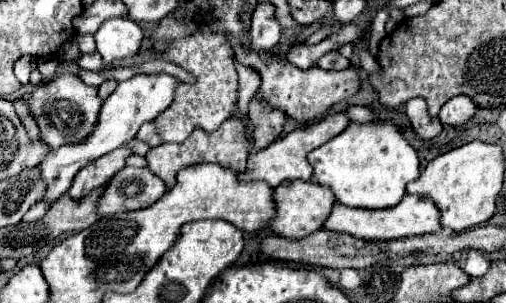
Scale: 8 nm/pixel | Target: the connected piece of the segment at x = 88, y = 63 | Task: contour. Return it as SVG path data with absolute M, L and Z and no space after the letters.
M98 53L82 55L82 57L80 57L80 61L78 61L78 65L80 65L82 69L96 71L96 73L100 73L100 71L104 71L104 69L106 69L106 65L104 65L104 61L100 59L100 55L98 55Z

